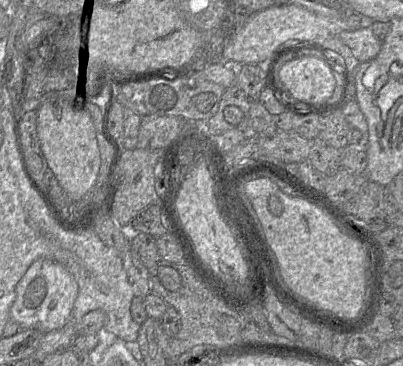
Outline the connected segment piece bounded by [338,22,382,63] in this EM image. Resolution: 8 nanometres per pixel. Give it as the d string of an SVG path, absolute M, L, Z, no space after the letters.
M367 22L356 30L342 31L338 37L352 50L353 55L360 63L375 58L382 45L373 34L370 23Z

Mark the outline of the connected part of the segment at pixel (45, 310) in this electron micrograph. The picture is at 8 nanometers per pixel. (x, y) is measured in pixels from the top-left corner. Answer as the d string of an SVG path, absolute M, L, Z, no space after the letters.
M39 258L19 280L15 292L10 318L19 324L20 329L37 329L45 333L60 329L69 321L78 294L78 284L63 265L47 258Z

